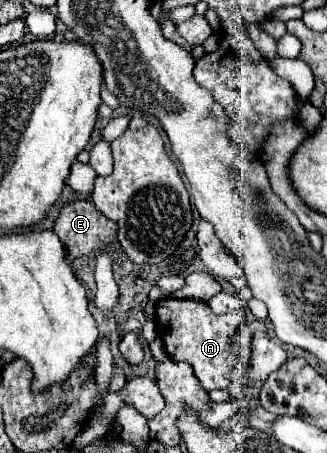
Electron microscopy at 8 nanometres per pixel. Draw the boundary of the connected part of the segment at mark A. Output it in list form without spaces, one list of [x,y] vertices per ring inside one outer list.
[[[161,299],[155,307],[155,323],[157,333],[165,343],[165,351],[175,361],[191,363],[195,377],[199,379],[205,391],[227,389],[231,375],[227,363],[235,359],[235,349],[231,349],[231,337],[235,337],[235,329],[239,329],[245,319],[245,311],[237,309],[227,315],[215,315],[207,303],[195,299]]]

